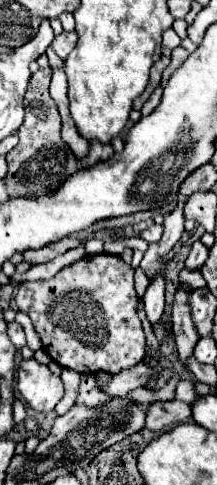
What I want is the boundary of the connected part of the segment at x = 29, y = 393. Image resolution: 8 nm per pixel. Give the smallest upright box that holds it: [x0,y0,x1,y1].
[17,359,63,411]

